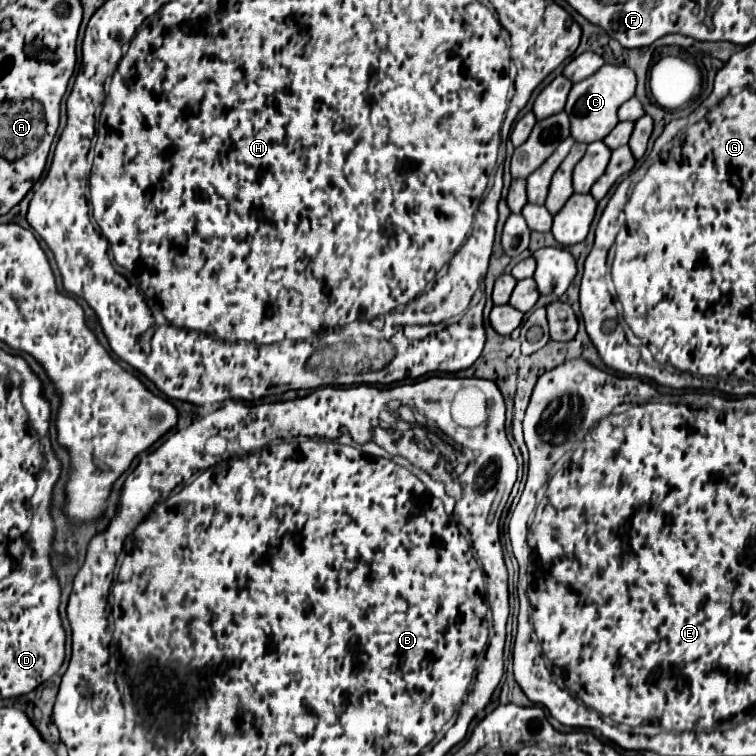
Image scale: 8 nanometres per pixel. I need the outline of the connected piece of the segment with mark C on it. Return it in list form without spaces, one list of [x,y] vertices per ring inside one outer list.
[[[604,65],[596,75],[572,85],[564,111],[570,117],[570,135],[574,137],[574,141],[592,143],[604,139],[618,123],[616,109],[620,107],[620,103],[634,97],[634,89],[636,89],[636,75],[632,69],[624,65]]]

